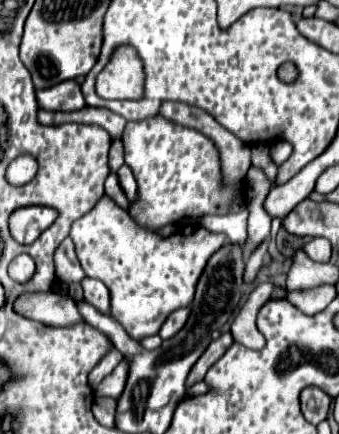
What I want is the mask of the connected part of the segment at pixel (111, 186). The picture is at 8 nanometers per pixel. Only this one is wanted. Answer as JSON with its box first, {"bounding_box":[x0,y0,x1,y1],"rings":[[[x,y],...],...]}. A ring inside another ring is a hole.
{"bounding_box":[106,174,128,210],"rings":[[[110,174],[110,176],[106,178],[106,196],[110,196],[120,208],[128,210],[128,198],[126,198],[126,194],[122,192],[116,174]]]}

